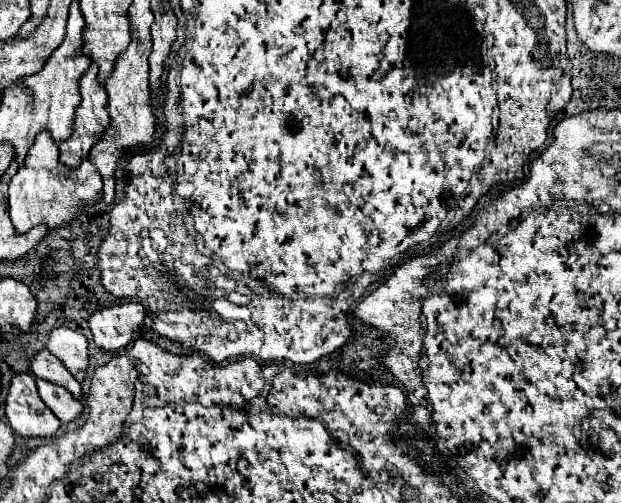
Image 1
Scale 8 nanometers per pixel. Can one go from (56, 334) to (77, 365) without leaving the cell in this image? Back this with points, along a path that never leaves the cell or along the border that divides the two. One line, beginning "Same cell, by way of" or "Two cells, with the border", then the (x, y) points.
Same cell, by way of (68, 350)

